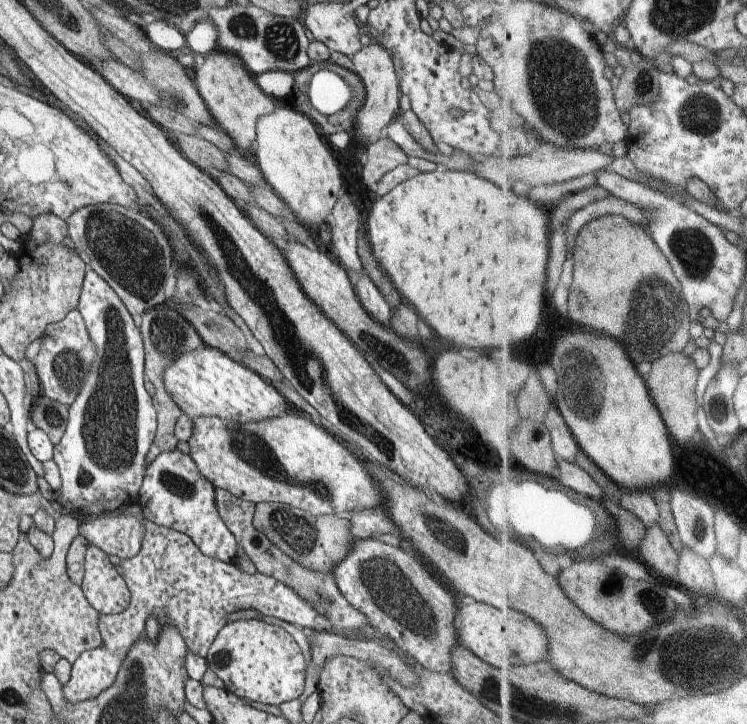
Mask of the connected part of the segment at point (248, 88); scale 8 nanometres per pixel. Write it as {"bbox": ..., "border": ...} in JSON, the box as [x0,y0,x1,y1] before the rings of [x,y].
{"bbox":[194,49,275,157],"border":[[[218,49],[204,56],[204,64],[196,68],[194,78],[197,92],[221,130],[233,141],[236,150],[252,157],[257,146],[258,120],[275,112],[272,100],[258,87],[240,59]]]}

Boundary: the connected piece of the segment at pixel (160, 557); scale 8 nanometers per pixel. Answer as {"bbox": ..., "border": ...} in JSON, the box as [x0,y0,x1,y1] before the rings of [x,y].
{"bbox":[62,516,334,705],"border":[[[141,516],[141,521],[145,534],[140,551],[134,557],[121,559],[119,565],[122,567],[122,579],[129,589],[130,603],[123,612],[114,615],[99,614],[98,625],[103,646],[82,652],[78,659],[72,662],[72,676],[62,688],[65,702],[74,705],[78,702],[94,699],[114,684],[130,648],[139,642],[139,639],[146,632],[146,621],[149,616],[155,618],[160,627],[165,625],[175,627],[185,641],[187,650],[201,658],[207,656],[218,632],[228,623],[226,620],[228,614],[239,610],[252,609],[260,612],[261,615],[273,616],[298,628],[312,628],[334,633],[332,624],[324,616],[315,612],[309,603],[297,596],[288,586],[284,587],[282,582],[261,573],[250,575],[239,571],[235,562],[226,563],[203,554],[190,539],[190,536],[170,528],[157,526],[145,520],[144,516]]]}

